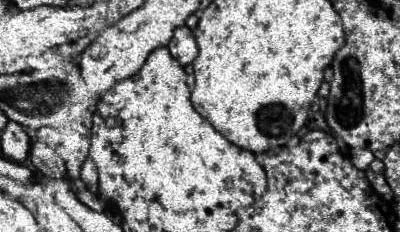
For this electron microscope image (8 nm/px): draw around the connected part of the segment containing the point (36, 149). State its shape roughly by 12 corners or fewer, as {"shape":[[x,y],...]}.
{"shape":[[40,140],[30,144],[30,162],[46,176],[66,174],[64,160]]}

